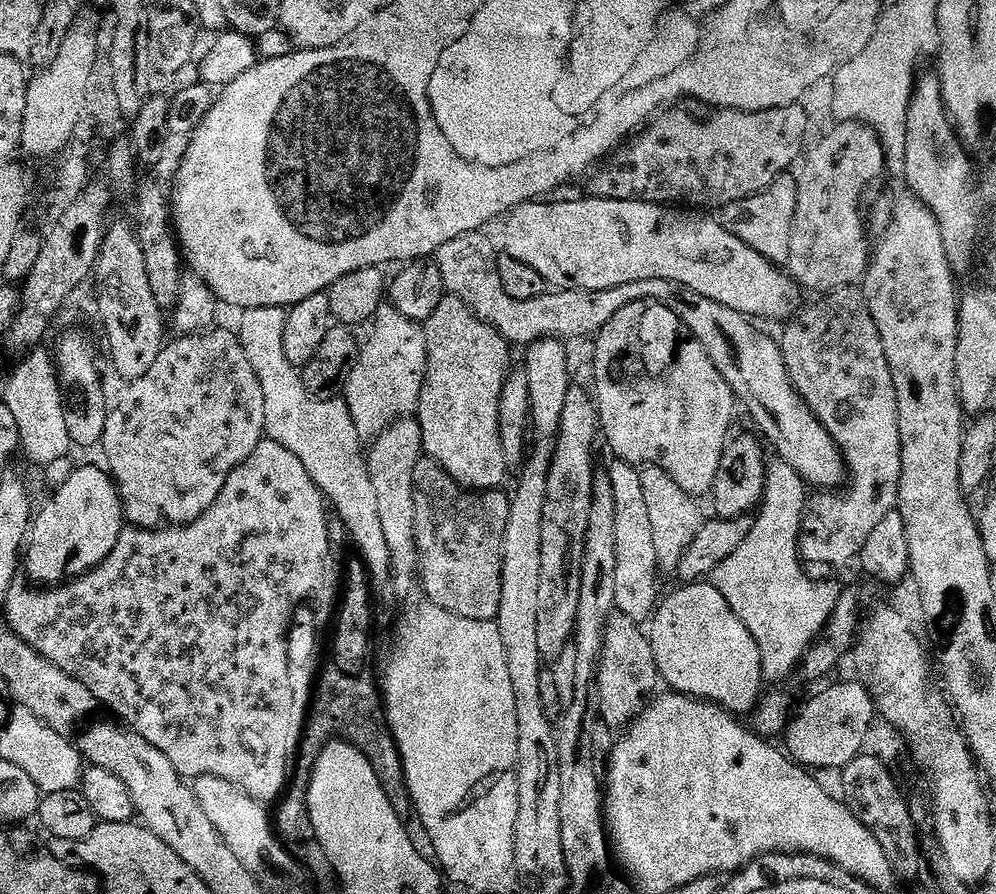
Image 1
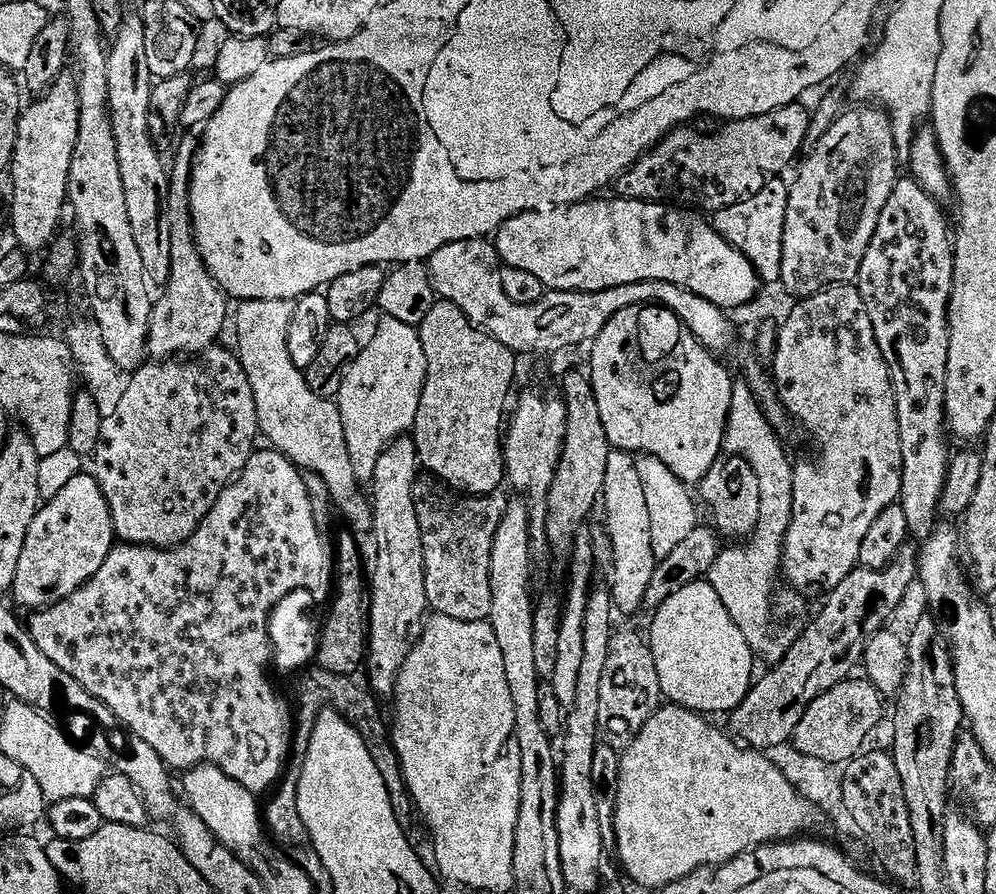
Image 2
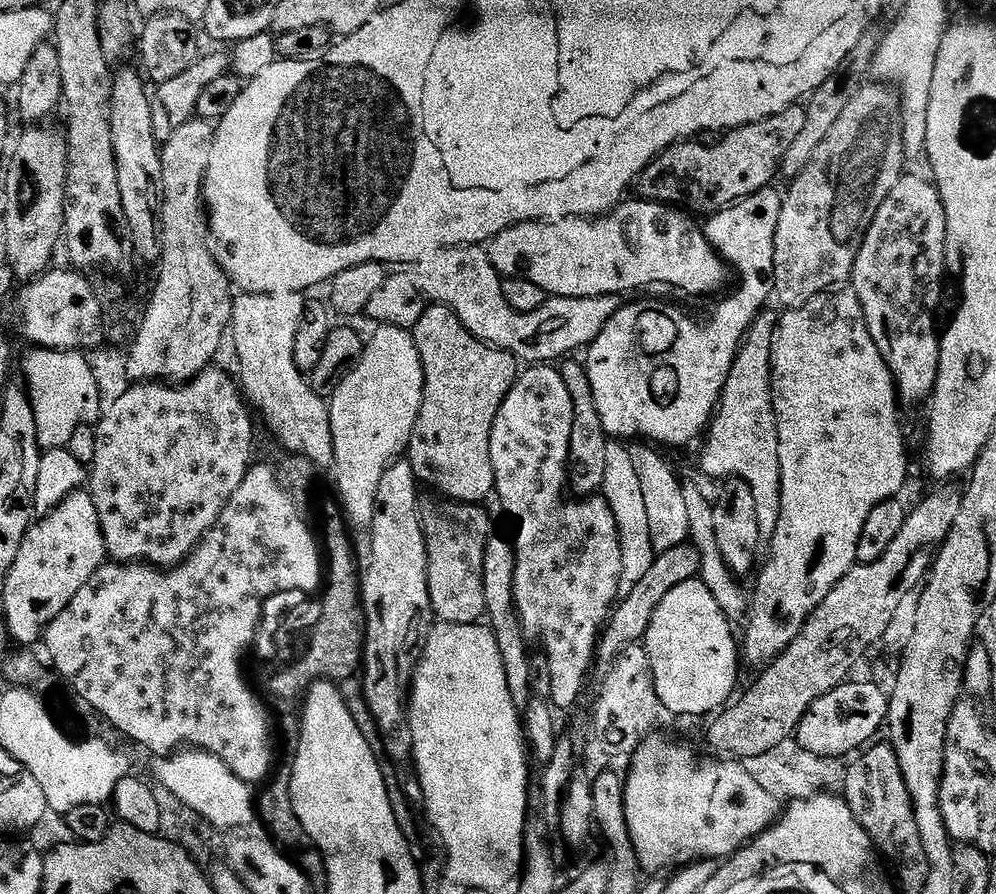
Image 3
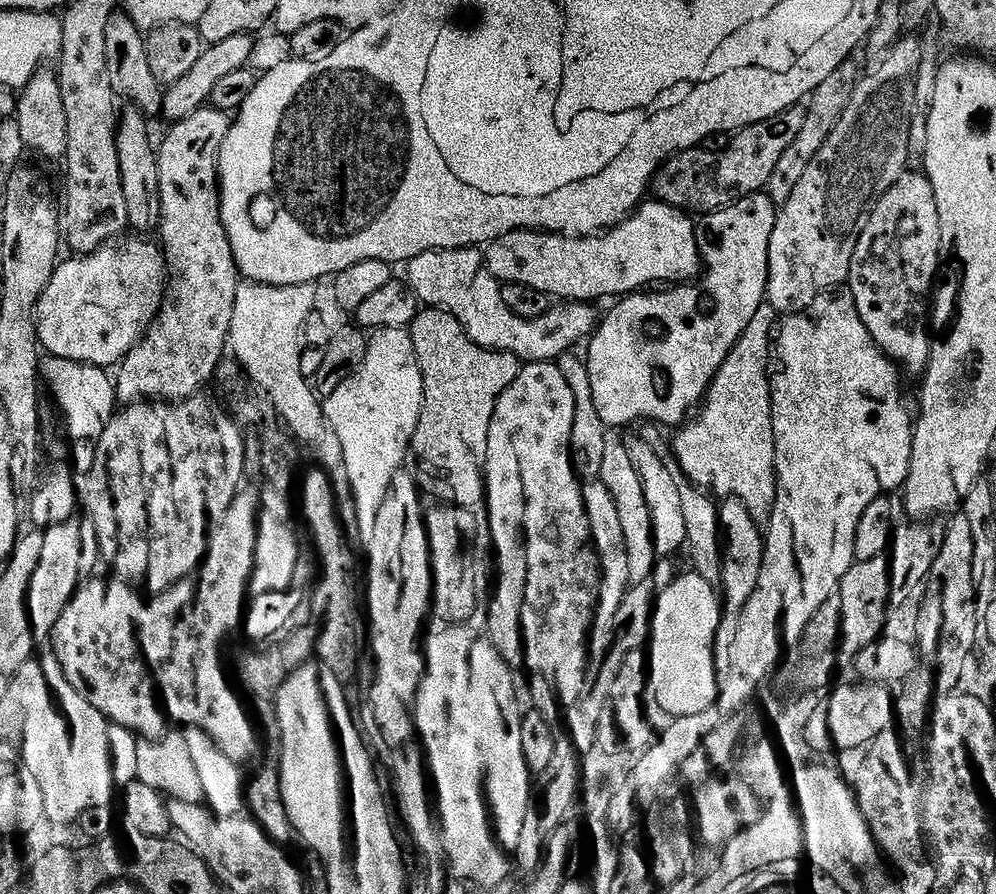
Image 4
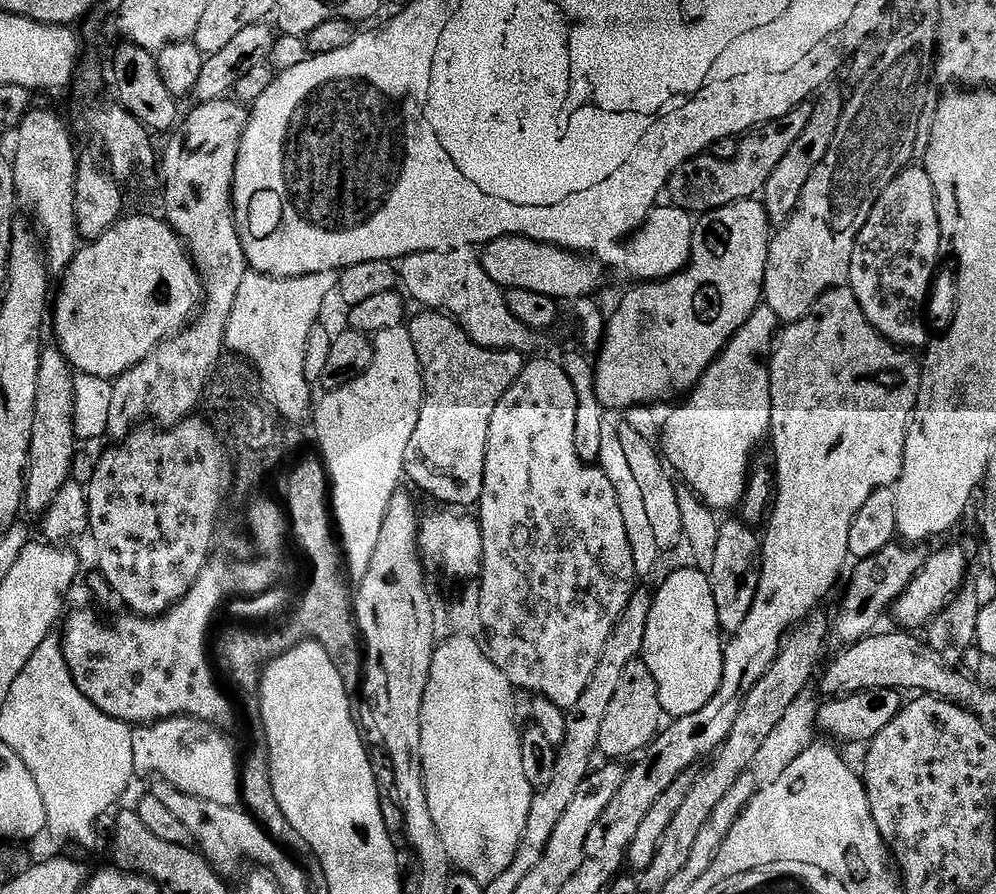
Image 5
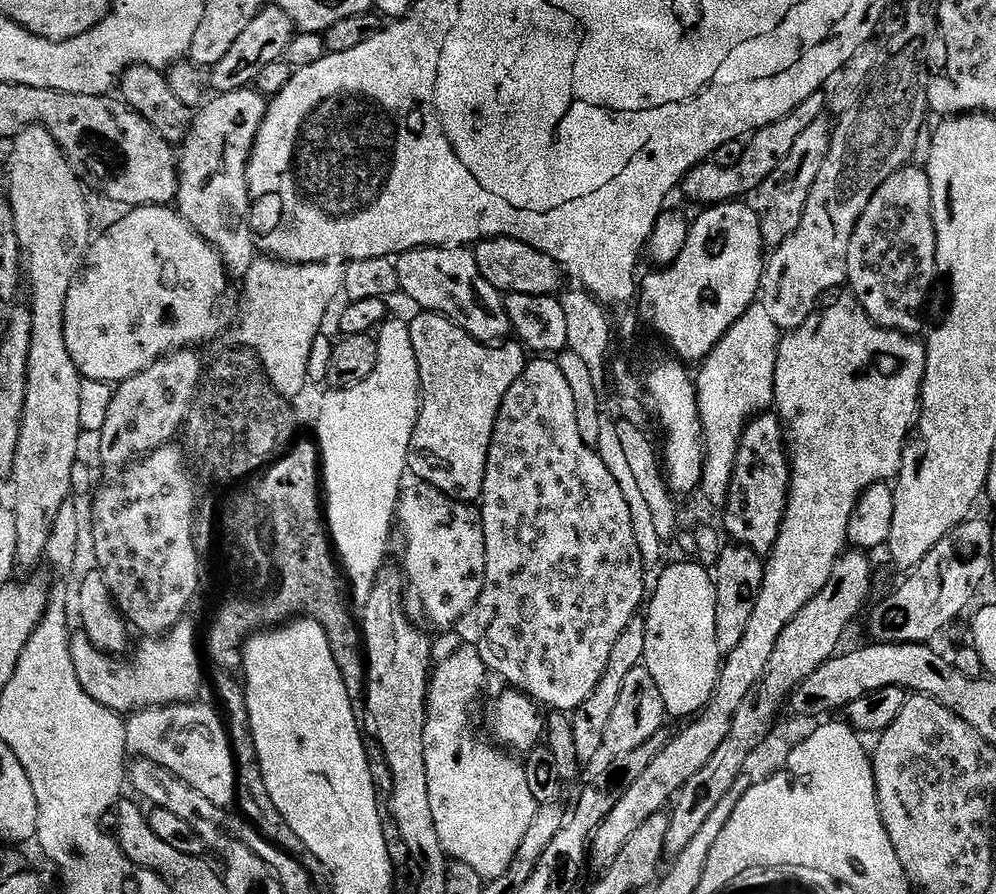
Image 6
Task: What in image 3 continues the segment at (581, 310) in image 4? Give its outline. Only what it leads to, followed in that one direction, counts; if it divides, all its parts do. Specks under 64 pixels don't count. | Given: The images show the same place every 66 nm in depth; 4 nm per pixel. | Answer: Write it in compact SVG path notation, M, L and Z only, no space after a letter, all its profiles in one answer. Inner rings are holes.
M465 246L463 248L443 248L440 252L430 254L419 261L418 279L420 289L424 291L432 304L445 304L451 312L484 344L491 344L493 348L500 348L516 357L517 361L528 366L535 366L541 362L560 362L576 354L576 351L587 349L602 334L606 322L622 306L620 296L587 296L586 298L562 298L553 296L538 310L530 314L516 312L506 306L506 298L502 298L502 280L487 251L480 246Z

